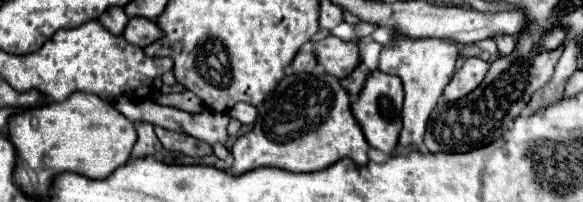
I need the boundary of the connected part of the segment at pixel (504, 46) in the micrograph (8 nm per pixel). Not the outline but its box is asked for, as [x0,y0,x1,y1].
[496,37,516,57]

